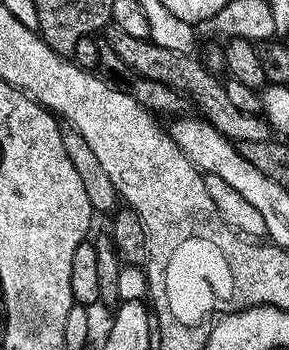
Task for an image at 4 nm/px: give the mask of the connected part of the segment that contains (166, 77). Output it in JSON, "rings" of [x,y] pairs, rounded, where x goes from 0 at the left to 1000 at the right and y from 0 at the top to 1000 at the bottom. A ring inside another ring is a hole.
{"rings":[[[391,77],[363,86],[360,103],[381,114],[394,151],[464,209],[481,209],[488,229],[550,231],[588,254],[606,254],[640,271],[664,300],[689,311],[709,343],[723,346],[747,374],[761,374],[792,403],[813,409],[900,409],[938,400],[941,366],[920,334],[886,326],[848,326],[799,297],[779,260],[775,240],[754,231],[758,211],[723,203],[696,171],[682,174],[671,157],[581,146],[516,111],[467,111],[457,100],[429,100],[429,89]],[[671,286],[671,289],[668,289]],[[699,320],[699,323],[696,323]]]}

